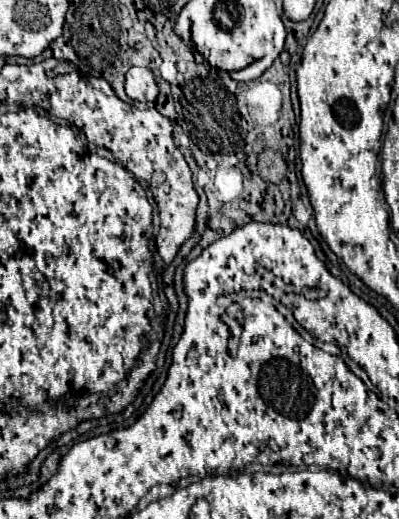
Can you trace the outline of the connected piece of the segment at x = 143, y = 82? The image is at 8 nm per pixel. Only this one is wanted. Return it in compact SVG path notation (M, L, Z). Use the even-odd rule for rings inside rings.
M131 67L125 77L127 77L125 91L133 101L151 103L151 101L157 99L159 87L155 83L155 77L153 77L151 69L147 69L147 67Z

